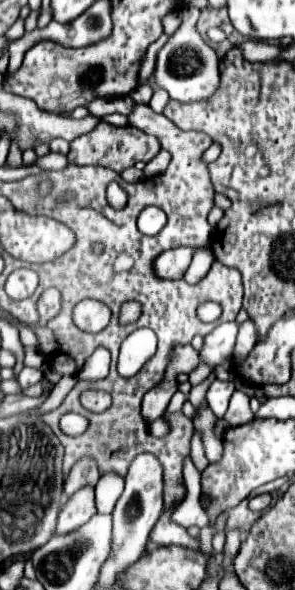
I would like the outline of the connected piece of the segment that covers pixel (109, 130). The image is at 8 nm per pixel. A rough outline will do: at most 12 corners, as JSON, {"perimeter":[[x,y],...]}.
{"perimeter":[[99,122],[71,142],[75,166],[115,172],[149,162],[161,149],[135,126]]}

